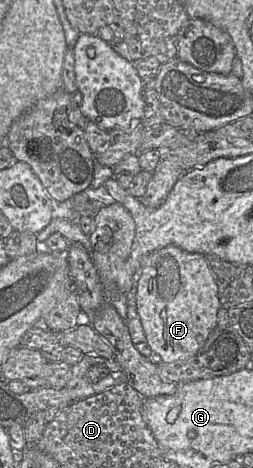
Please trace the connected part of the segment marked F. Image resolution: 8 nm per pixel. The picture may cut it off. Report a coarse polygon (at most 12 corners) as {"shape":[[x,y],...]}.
{"shape":[[205,255],[142,260],[135,291],[160,362],[200,349],[221,307]]}

